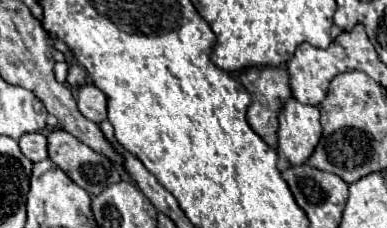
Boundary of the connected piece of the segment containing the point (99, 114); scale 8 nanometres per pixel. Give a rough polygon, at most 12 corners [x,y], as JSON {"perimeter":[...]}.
{"perimeter":[[81,86],[79,112],[95,124],[107,118],[107,96]]}

